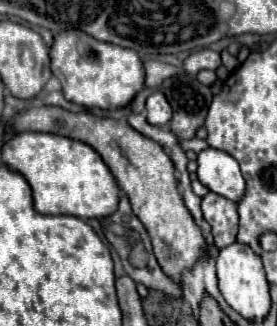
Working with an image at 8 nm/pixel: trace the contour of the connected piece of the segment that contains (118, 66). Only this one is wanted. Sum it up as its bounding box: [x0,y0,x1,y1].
[50,30,144,110]

